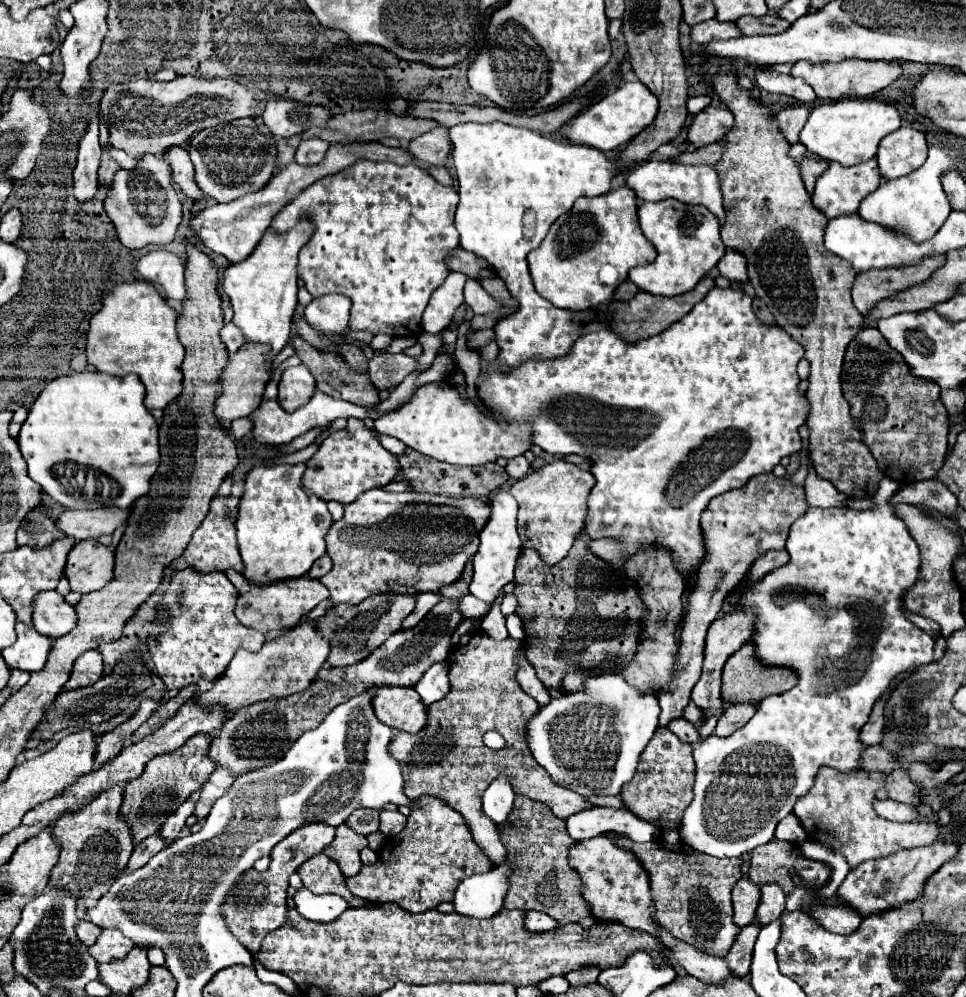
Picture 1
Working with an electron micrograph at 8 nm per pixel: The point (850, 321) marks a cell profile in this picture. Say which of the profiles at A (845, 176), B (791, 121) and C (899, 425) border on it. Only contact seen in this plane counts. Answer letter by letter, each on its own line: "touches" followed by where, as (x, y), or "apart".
A: touches (817, 208)
B: touches (781, 130)
C: touches (849, 407)

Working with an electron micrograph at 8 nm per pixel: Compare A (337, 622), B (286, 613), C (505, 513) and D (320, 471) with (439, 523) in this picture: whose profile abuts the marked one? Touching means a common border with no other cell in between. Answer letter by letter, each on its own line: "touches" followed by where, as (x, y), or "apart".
A: touches (375, 594)
B: touches (325, 587)
C: touches (481, 529)
D: touches (361, 493)

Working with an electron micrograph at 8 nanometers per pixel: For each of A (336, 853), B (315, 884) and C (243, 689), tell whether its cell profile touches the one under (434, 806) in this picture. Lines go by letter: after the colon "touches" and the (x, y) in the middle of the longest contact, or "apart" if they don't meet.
A: touches (356, 873)
B: touches (352, 893)
C: apart

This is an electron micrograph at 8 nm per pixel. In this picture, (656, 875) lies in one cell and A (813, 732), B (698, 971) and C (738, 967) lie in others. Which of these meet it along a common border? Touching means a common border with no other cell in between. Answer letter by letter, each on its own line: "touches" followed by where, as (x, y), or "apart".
A: touches (709, 855)
B: touches (691, 943)
C: touches (733, 943)

